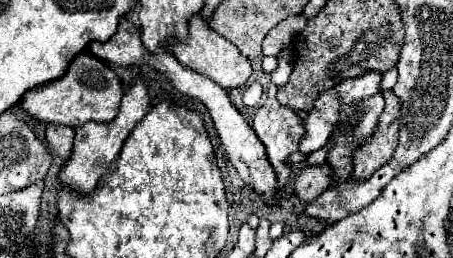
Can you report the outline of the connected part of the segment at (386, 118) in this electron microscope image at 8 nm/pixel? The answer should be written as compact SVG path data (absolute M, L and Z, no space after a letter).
M385 91L385 109L373 131L373 135L353 153L351 181L369 179L379 167L383 167L395 153L397 131L399 131L399 99Z

